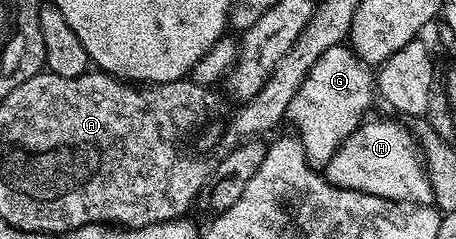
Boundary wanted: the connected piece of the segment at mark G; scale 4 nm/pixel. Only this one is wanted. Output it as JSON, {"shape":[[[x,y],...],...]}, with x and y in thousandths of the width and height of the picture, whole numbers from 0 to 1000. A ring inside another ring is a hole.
{"shape":[[[759,180],[713,209],[713,226],[686,259],[678,310],[669,310],[669,343],[660,343],[660,368],[643,393],[643,427],[634,427],[627,481],[634,519],[638,502],[649,536],[640,540],[664,598],[664,636],[684,703],[715,707],[721,661],[739,636],[748,594],[757,594],[757,577],[798,515],[803,469],[814,452],[814,414],[825,414],[825,402],[827,335],[816,289]]]}

